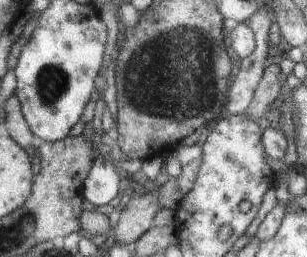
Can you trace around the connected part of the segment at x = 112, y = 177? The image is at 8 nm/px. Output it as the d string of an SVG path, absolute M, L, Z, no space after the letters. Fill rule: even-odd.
M104 153L95 159L86 182L86 199L95 207L108 204L119 195L119 178L111 158Z

